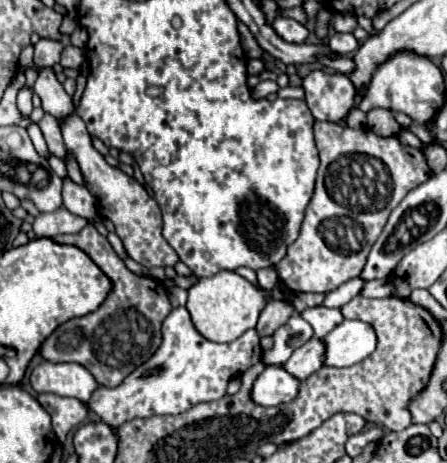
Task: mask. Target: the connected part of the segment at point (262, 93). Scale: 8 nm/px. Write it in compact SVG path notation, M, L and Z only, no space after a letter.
M263 80L263 82L259 82L259 84L253 88L253 98L265 98L265 96L277 92L277 90L279 90L277 82L273 82L273 80Z

